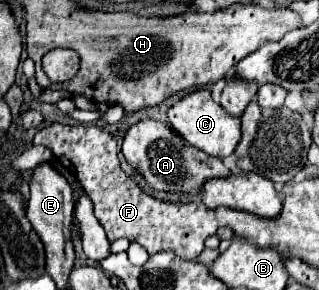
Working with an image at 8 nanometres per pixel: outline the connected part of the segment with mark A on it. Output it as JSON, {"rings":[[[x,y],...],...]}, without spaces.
{"rings":[[[150,118],[128,128],[124,142],[122,142],[122,154],[126,162],[134,170],[142,172],[146,182],[156,190],[196,192],[202,188],[202,182],[210,178],[230,176],[230,170],[222,164],[222,160],[200,152],[198,148],[184,142],[184,138],[180,138],[168,124],[156,122]]]}

